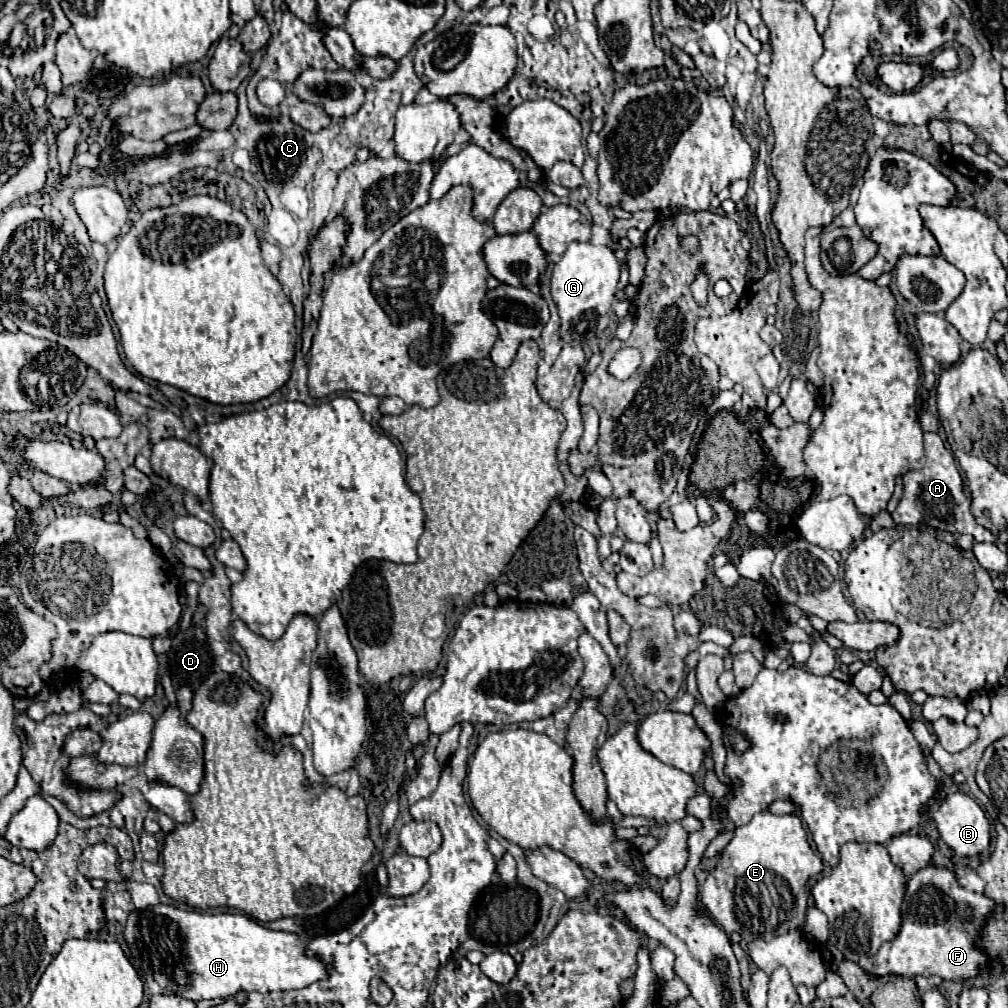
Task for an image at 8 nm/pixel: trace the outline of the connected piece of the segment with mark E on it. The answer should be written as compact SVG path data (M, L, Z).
M760 812L748 824L734 830L734 838L728 842L716 868L708 874L706 882L702 884L700 902L702 908L714 918L712 922L718 924L726 934L740 932L740 936L746 942L752 942L756 938L772 940L774 936L780 936L780 932L788 932L790 926L800 928L804 924L808 910L806 884L810 878L818 876L822 868L822 860L812 852L802 820L796 814L776 816L770 812Z

